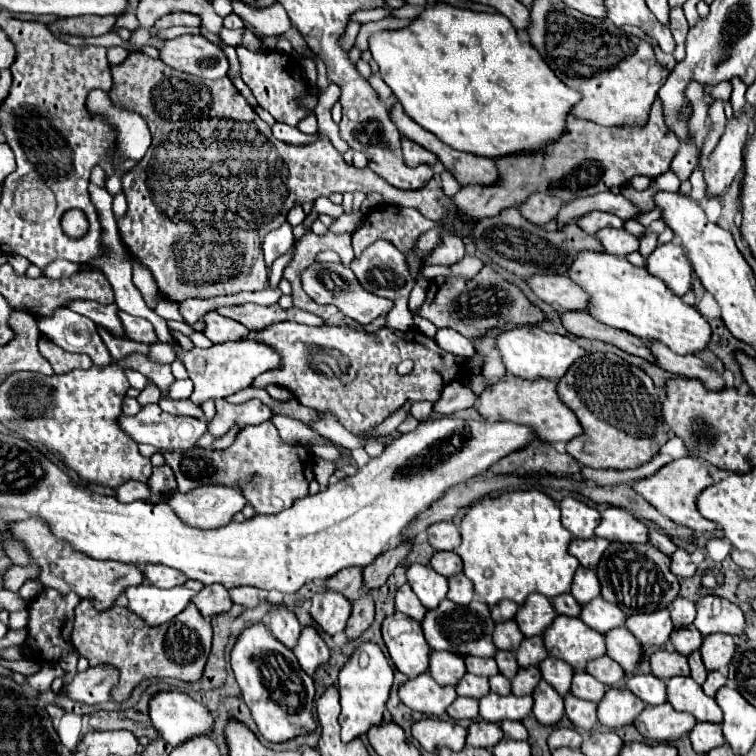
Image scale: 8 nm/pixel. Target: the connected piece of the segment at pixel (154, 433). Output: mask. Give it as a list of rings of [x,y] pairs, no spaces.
[[[145,404],[135,416],[125,416],[121,414],[119,418],[121,428],[135,440],[143,444],[151,444],[159,450],[189,450],[197,444],[197,440],[207,432],[207,420],[203,418],[193,418],[193,416],[173,416],[163,412],[157,404]]]

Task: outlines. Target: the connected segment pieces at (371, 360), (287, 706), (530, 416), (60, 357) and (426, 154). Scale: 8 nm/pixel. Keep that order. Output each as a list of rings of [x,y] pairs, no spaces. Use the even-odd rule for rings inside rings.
[[[277,322],[265,330],[251,332],[249,338],[265,342],[281,354],[281,368],[259,374],[251,388],[265,388],[269,384],[287,386],[303,406],[315,408],[323,414],[333,414],[351,434],[371,432],[391,412],[403,406],[405,400],[435,402],[445,384],[445,352],[433,338],[427,338],[417,328],[405,332],[381,328],[375,336],[369,336],[349,326]],[[407,358],[415,362],[415,368],[411,374],[399,376],[397,364]]]
[[[263,622],[247,626],[237,636],[237,642],[231,650],[231,668],[257,728],[267,740],[285,742],[315,728],[311,718],[315,698],[313,680],[309,674],[305,674],[305,670],[301,670],[293,650],[281,646],[281,642],[273,638],[273,632]]]
[[[525,378],[499,380],[481,392],[475,408],[485,420],[507,420],[513,424],[529,426],[541,442],[569,442],[581,434],[581,424],[577,422],[575,414],[559,402],[555,386],[557,382],[547,378],[539,378],[537,382],[529,382]]]
[[[47,340],[39,342],[39,352],[51,362],[55,374],[65,374],[71,368],[90,368],[93,363],[86,354],[71,354],[71,352],[63,352],[59,346],[53,346],[51,342],[47,344]]]
[[[403,138],[403,158],[409,166],[419,166],[419,164],[429,164],[435,166],[437,158],[433,158],[433,152],[417,146],[415,142]]]

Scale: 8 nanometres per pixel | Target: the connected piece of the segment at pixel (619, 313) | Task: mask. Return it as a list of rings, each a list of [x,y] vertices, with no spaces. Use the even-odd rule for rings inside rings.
[[[585,250],[577,254],[567,276],[589,294],[589,314],[603,324],[639,338],[661,340],[677,354],[699,352],[711,338],[711,326],[695,306],[685,304],[659,278],[651,276],[643,266],[633,266],[627,258]]]

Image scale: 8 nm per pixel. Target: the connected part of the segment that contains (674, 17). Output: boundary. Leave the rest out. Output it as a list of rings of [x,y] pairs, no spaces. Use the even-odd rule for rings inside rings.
[[[673,8],[671,10],[671,22],[669,22],[669,28],[673,32],[673,36],[677,38],[677,52],[673,54],[677,62],[681,62],[685,58],[685,36],[689,32],[689,26],[687,26],[687,20],[683,16],[683,8]]]

